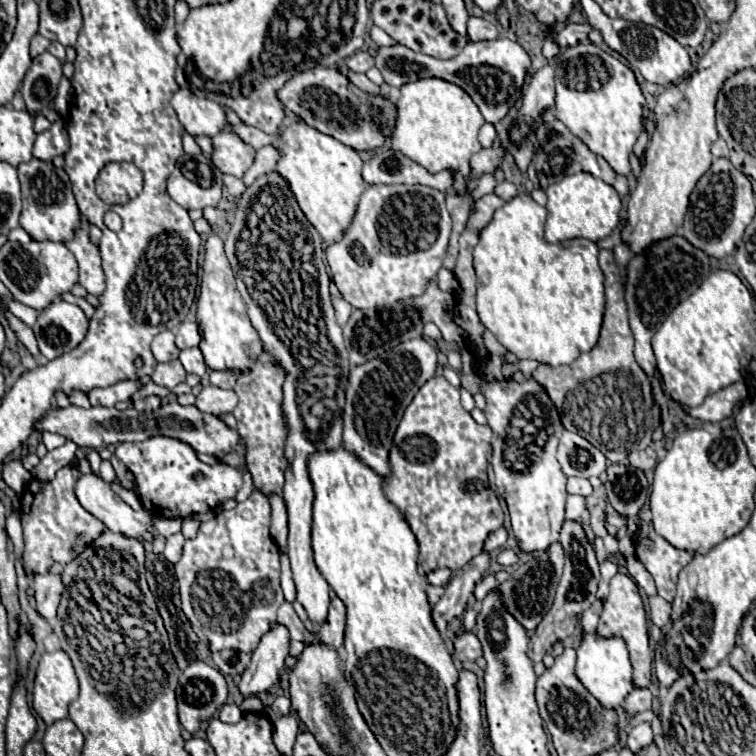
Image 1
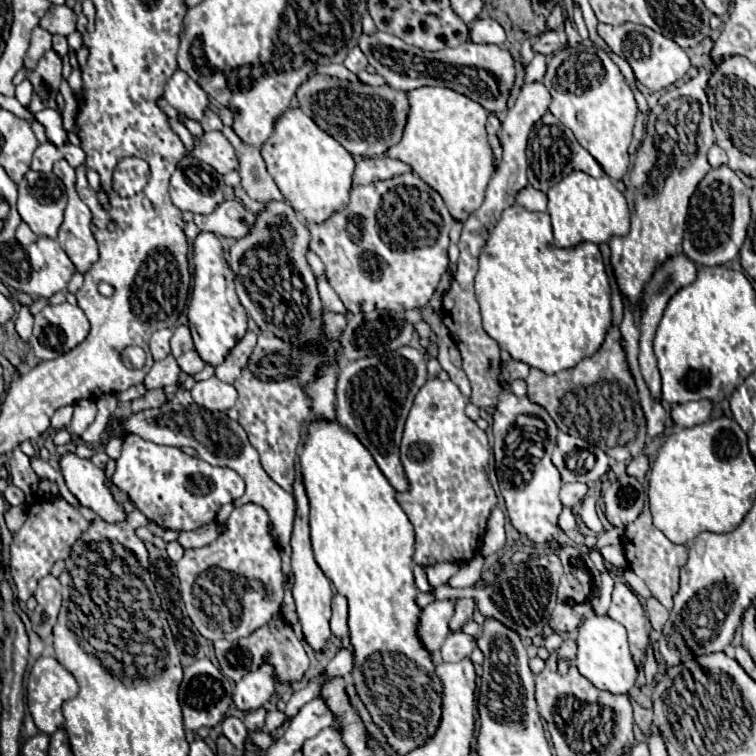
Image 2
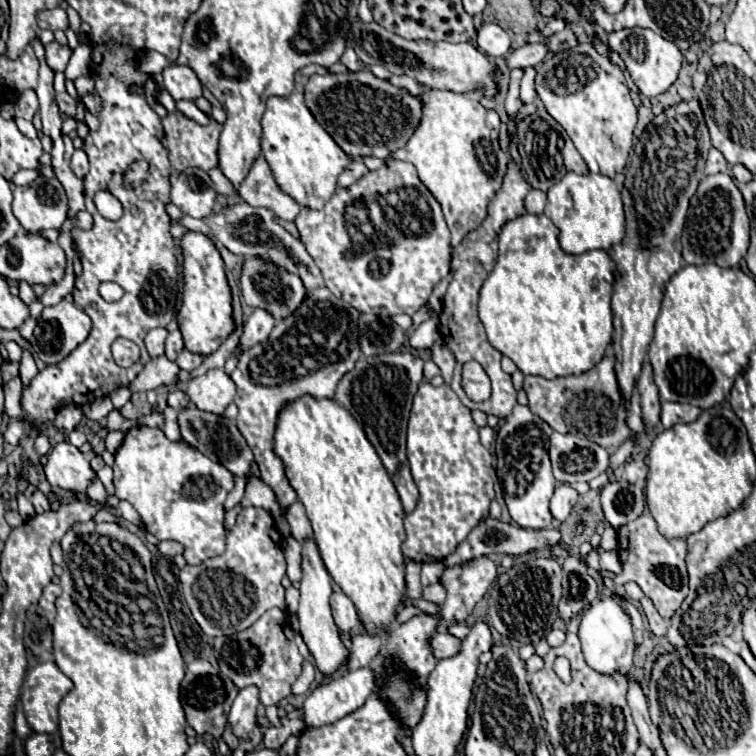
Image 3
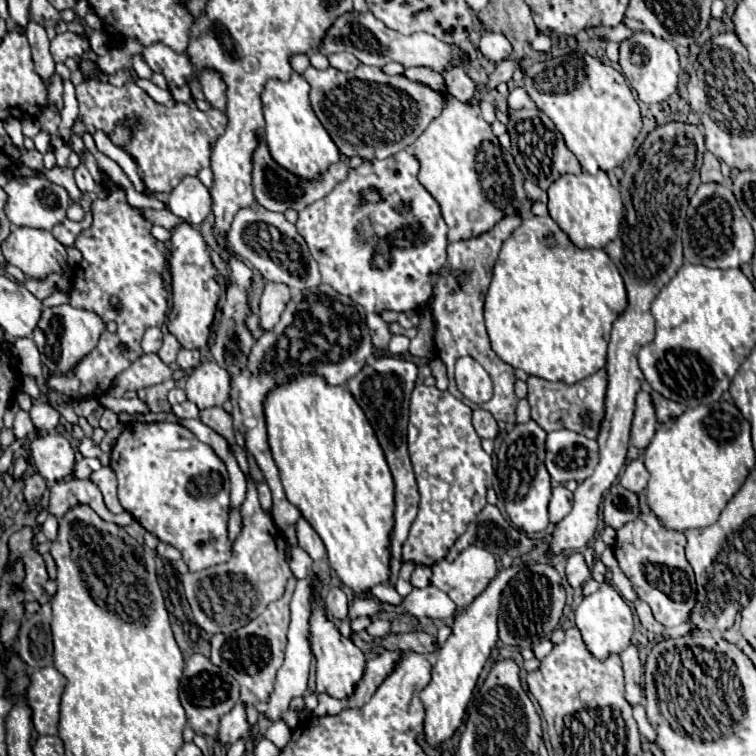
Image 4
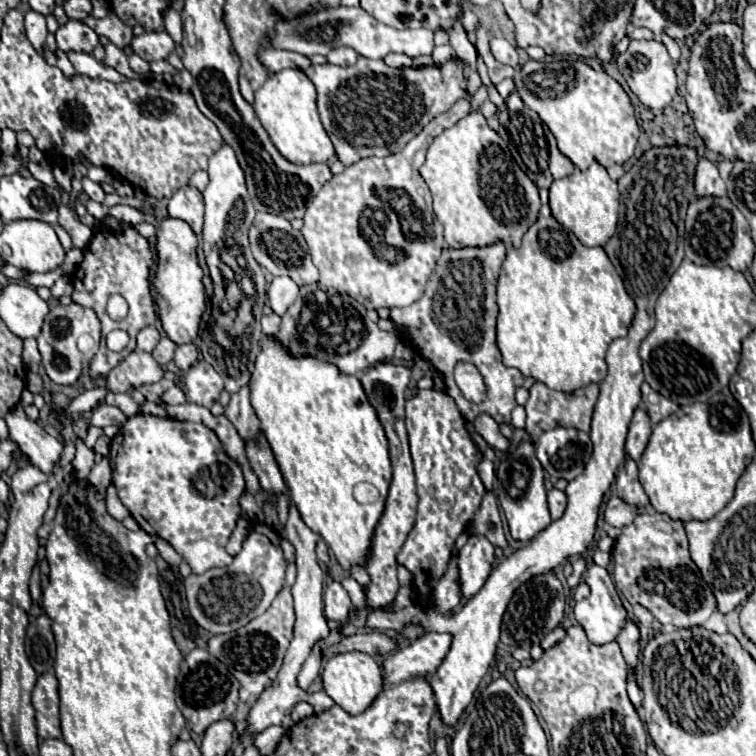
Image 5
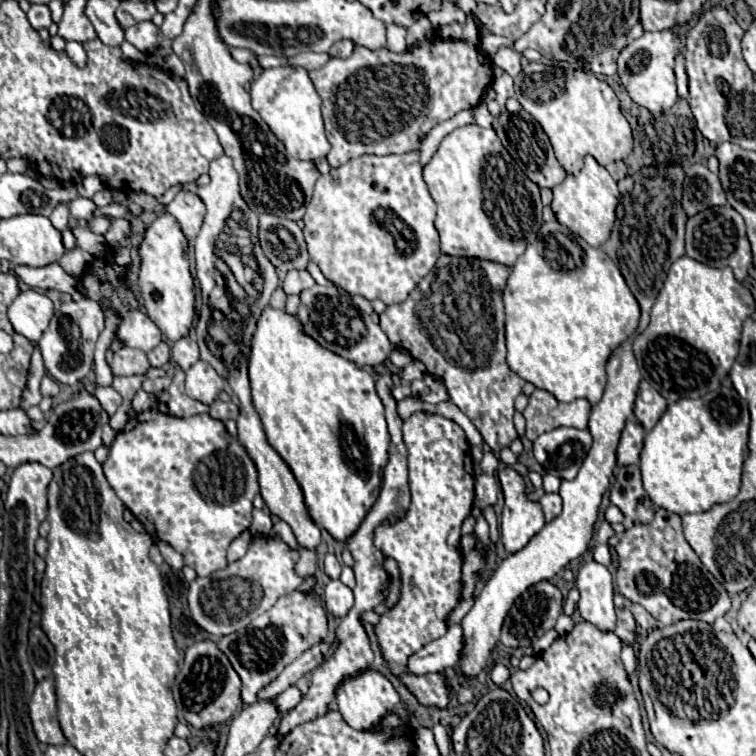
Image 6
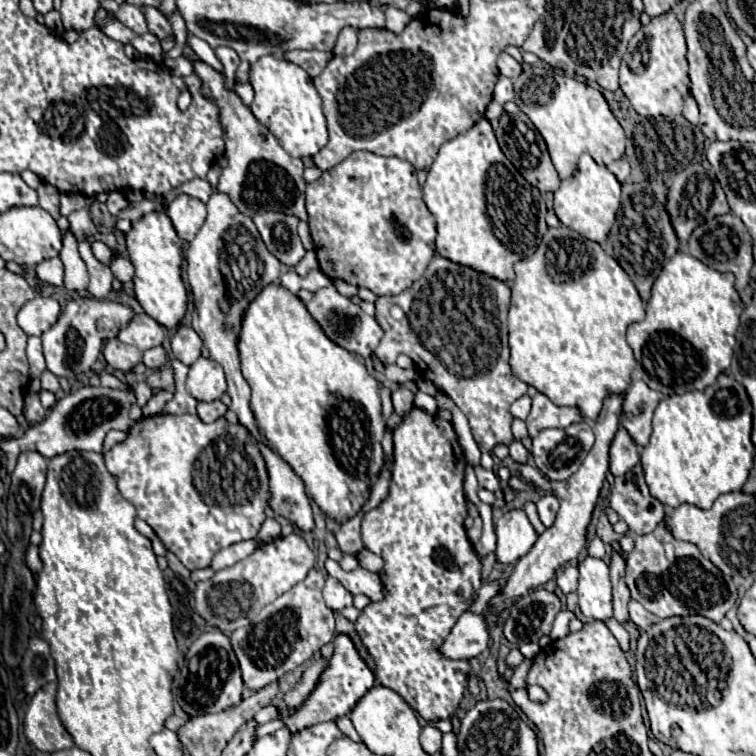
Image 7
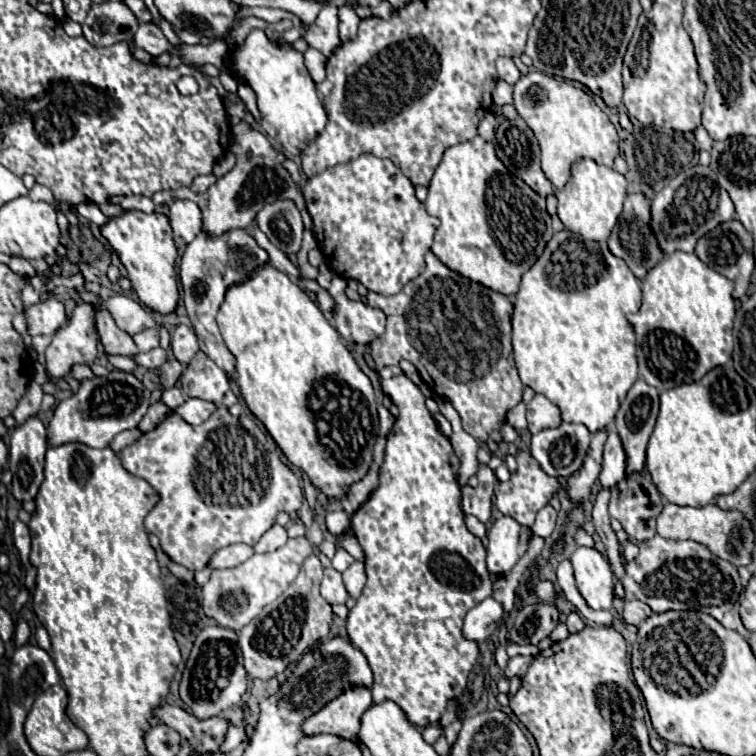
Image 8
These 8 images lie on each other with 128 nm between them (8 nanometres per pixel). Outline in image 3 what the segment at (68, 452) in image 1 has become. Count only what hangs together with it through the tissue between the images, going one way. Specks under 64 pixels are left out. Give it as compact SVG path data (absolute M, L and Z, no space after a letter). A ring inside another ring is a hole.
M104 396L104 398L98 398L96 402L86 404L86 406L84 406L84 416L92 418L92 420L102 420L102 418L106 418L108 412L112 412L112 410L114 410L114 406L112 406L110 398Z

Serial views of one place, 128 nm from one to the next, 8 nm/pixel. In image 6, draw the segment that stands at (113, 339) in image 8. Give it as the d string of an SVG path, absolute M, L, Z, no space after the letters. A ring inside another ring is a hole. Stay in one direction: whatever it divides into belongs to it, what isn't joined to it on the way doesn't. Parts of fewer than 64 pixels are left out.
M122 346L112 354L110 368L114 376L132 376L132 374L144 374L150 364L142 350L130 350L128 346Z

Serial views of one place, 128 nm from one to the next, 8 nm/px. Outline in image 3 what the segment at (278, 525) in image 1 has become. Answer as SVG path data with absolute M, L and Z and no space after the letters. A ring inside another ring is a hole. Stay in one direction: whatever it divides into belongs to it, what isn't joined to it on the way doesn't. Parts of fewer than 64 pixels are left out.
M188 406L180 412L178 416L178 424L180 424L180 432L182 438L196 446L202 454L208 454L208 458L212 458L214 462L220 462L222 466L226 466L232 474L246 478L250 474L250 462L252 462L252 450L248 448L244 436L238 432L236 424L224 416L216 416L216 414L208 414L198 410L196 406ZM250 476L250 480L246 480L246 494L240 502L240 506L262 506L264 510L270 510L272 516L280 516L282 510L272 494L272 488L268 488L262 480ZM296 502L296 504L286 512L286 518L288 518L288 524L290 524L292 536L294 536L298 542L304 542L306 538L314 538L312 526L308 524L304 506L300 506L300 502Z

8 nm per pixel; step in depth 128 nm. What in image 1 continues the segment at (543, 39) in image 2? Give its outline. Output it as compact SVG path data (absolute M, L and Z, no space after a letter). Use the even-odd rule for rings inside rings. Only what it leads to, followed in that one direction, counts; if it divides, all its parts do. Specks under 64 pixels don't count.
M567 23L562 32L554 34L554 42L560 46L560 50L566 50L586 40L591 31L592 27L588 23Z

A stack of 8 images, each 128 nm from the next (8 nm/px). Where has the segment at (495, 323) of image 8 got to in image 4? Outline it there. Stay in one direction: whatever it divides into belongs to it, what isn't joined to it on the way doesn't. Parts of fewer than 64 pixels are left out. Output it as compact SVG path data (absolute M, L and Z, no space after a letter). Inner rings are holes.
M504 218L504 222L498 222L488 234L482 234L480 238L450 244L448 246L448 262L440 270L438 280L434 284L434 292L426 304L432 310L432 318L434 318L436 354L448 368L448 380L450 380L448 392L454 394L458 400L466 402L472 410L480 408L480 406L468 402L454 384L456 358L472 356L490 374L492 384L494 384L494 396L486 404L482 404L482 408L488 410L496 420L504 420L504 422L514 422L514 410L518 404L518 398L514 394L516 376L514 376L514 368L508 366L506 362L502 362L488 342L488 332L484 326L484 298L486 298L486 292L488 292L488 286L492 280L492 268L498 258L498 252L500 252L504 240L510 238L512 230L516 226L520 226L520 222L522 222L522 218Z

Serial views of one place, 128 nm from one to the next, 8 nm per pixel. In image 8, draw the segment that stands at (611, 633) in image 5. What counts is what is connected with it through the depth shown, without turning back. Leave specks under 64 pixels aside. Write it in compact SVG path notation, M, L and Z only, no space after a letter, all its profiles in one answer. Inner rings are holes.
M578 548L572 558L572 568L576 576L576 584L584 600L596 610L612 608L614 598L614 578L608 560L596 548Z

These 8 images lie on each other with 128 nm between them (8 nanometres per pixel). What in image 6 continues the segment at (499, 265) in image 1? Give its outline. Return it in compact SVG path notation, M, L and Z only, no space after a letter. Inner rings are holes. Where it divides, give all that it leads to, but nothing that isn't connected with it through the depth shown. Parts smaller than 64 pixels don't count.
M545 206L543 220L546 224L540 228L536 242L528 246L510 270L510 278L504 288L506 362L512 372L526 382L532 382L536 388L550 392L558 402L586 398L594 406L600 402L606 386L608 358L638 328L640 306L612 258L604 250L588 246L580 236L568 232L558 222L547 222L555 218L551 207Z

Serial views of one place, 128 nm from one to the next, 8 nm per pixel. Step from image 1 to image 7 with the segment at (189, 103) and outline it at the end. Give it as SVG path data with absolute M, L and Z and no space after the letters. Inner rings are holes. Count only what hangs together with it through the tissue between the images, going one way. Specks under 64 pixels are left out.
M122 4L116 12L110 12L110 18L122 22L124 26L128 26L130 30L138 32L138 34L144 34L148 28L146 28L146 20L144 20L144 14L138 6L130 6L130 4Z

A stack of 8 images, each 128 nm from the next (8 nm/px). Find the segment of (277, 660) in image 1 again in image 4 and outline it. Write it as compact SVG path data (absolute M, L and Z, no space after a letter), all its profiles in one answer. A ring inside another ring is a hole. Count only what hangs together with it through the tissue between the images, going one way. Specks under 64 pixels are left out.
M236 704L222 720L220 720L220 730L216 734L216 740L226 746L230 740L238 740L238 738L250 738L252 730L246 722L246 712L244 712L244 704Z

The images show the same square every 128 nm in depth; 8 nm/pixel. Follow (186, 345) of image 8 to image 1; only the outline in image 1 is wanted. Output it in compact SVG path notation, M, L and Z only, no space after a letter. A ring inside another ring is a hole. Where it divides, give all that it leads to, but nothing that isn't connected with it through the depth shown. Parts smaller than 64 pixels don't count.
M188 348L188 350L182 350L180 352L180 362L184 366L186 372L190 374L198 374L198 376L204 376L206 374L206 362L202 358L202 352L198 348Z

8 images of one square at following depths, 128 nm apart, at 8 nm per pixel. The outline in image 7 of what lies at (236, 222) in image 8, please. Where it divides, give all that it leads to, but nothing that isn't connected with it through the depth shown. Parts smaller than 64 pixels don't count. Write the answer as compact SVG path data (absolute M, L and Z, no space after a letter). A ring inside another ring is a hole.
M202 60L194 62L194 72L200 76L204 94L208 94L220 106L220 122L224 128L224 142L226 142L226 158L228 166L220 174L218 192L226 194L240 214L254 216L264 210L276 210L284 214L294 214L300 220L308 220L304 208L304 164L300 158L290 156L274 138L274 134L256 122L254 114L248 106L240 102L234 92L224 90L224 76L204 64Z

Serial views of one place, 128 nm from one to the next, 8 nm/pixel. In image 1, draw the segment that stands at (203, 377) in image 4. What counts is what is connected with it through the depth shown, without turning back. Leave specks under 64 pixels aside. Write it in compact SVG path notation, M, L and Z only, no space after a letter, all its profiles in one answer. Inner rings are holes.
M212 384L204 386L202 392L196 396L196 408L208 414L216 414L216 416L232 412L236 404L238 404L238 398L234 390L224 390Z

